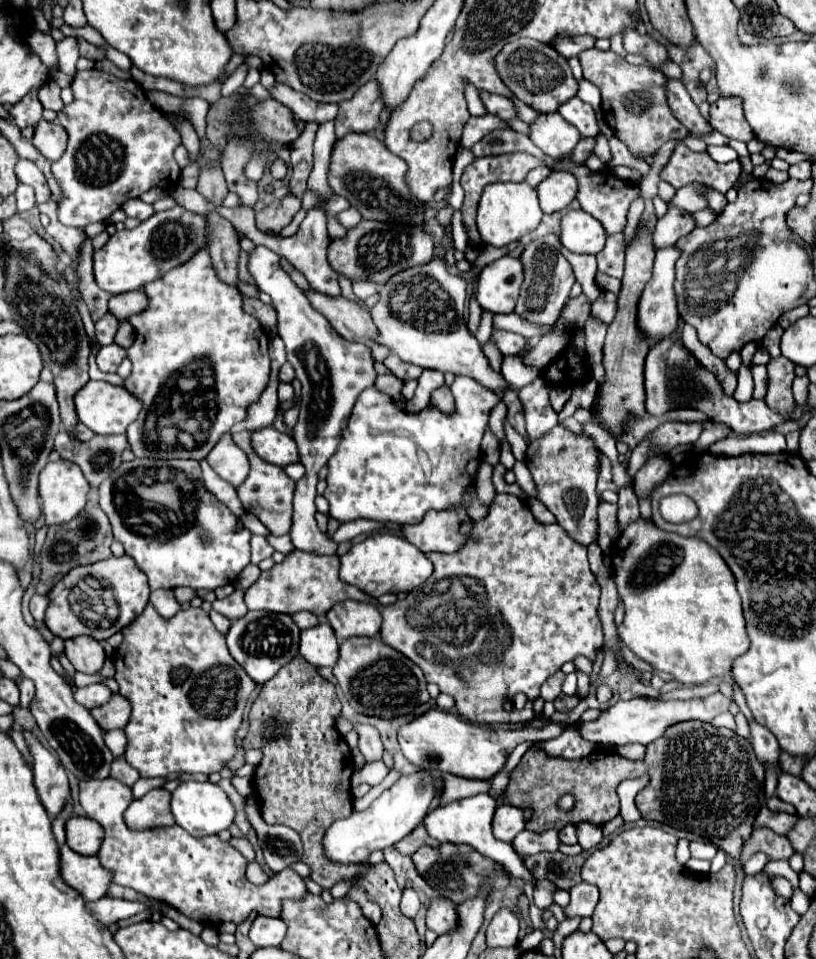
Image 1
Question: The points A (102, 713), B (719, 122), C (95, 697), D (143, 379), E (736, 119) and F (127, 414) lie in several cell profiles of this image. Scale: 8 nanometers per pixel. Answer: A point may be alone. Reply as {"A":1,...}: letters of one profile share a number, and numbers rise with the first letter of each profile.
{"A":1,"B":2,"C":3,"D":4,"E":2,"F":5}

